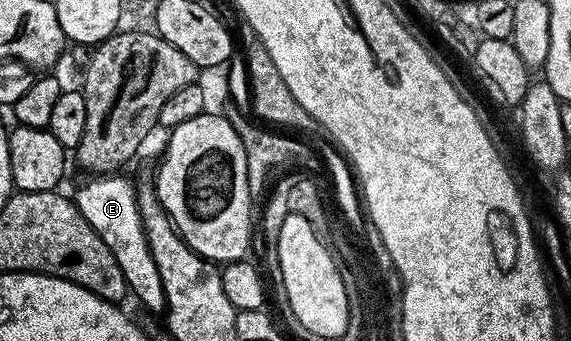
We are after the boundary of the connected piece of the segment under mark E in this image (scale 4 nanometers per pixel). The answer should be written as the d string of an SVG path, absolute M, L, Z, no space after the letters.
M114 172L108 176L93 176L78 188L75 201L79 212L99 232L103 244L111 248L115 260L119 260L119 268L123 268L123 276L129 285L129 294L137 297L151 313L164 315L165 293L163 280L159 276L159 268L155 268L155 260L151 256L151 248L145 239L145 229L137 211L137 191L134 183L120 178L120 173Z

